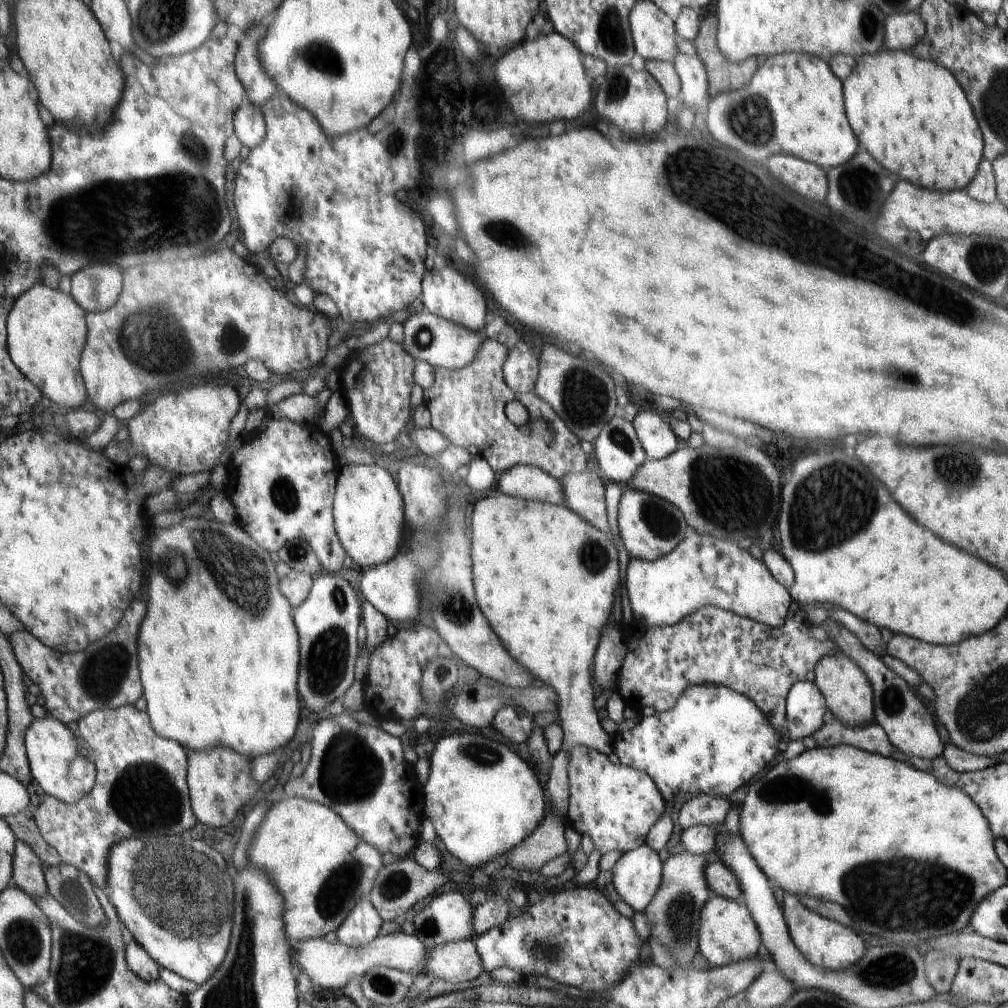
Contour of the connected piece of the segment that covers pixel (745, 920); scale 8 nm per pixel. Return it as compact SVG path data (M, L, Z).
M712 894L701 910L699 952L715 967L752 959L761 952L762 932L744 902Z

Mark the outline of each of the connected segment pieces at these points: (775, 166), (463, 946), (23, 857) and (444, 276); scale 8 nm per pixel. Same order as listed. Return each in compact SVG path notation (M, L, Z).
M772 154L768 158L768 170L774 178L780 178L784 186L808 200L826 198L826 174L816 163L789 154Z
M472 938L434 945L427 950L430 952L427 969L420 975L430 983L435 980L452 984L466 982L484 971L482 958Z
M19 840L15 858L15 880L17 886L22 887L34 898L44 896L48 890L47 865L40 860L36 849L23 840Z
M442 268L442 270L428 270L423 280L423 308L431 311L435 315L448 319L450 322L466 327L468 330L482 331L484 326L484 316L486 316L486 302L482 292L478 290L478 286L464 278L458 270L454 268Z

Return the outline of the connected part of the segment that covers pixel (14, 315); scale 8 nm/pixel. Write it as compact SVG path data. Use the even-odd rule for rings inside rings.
M42 283L41 285L36 285L33 289L29 288L26 294L23 294L22 297L14 302L14 308L9 318L9 349L11 350L14 362L24 371L24 374L27 375L28 378L31 378L36 383L36 386L39 386L43 390L44 395L48 396L50 400L56 402L56 404L60 404L60 406L78 408L78 406L86 404L86 400L90 399L87 382L83 375L83 354L89 341L89 322L87 314L87 310L73 297L72 293L66 294L61 289L49 287Z

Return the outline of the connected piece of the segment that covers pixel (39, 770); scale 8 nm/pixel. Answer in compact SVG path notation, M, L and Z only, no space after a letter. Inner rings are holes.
M54 715L36 718L27 732L27 747L35 779L48 794L76 805L95 789L99 774L96 764L80 752L76 734Z

